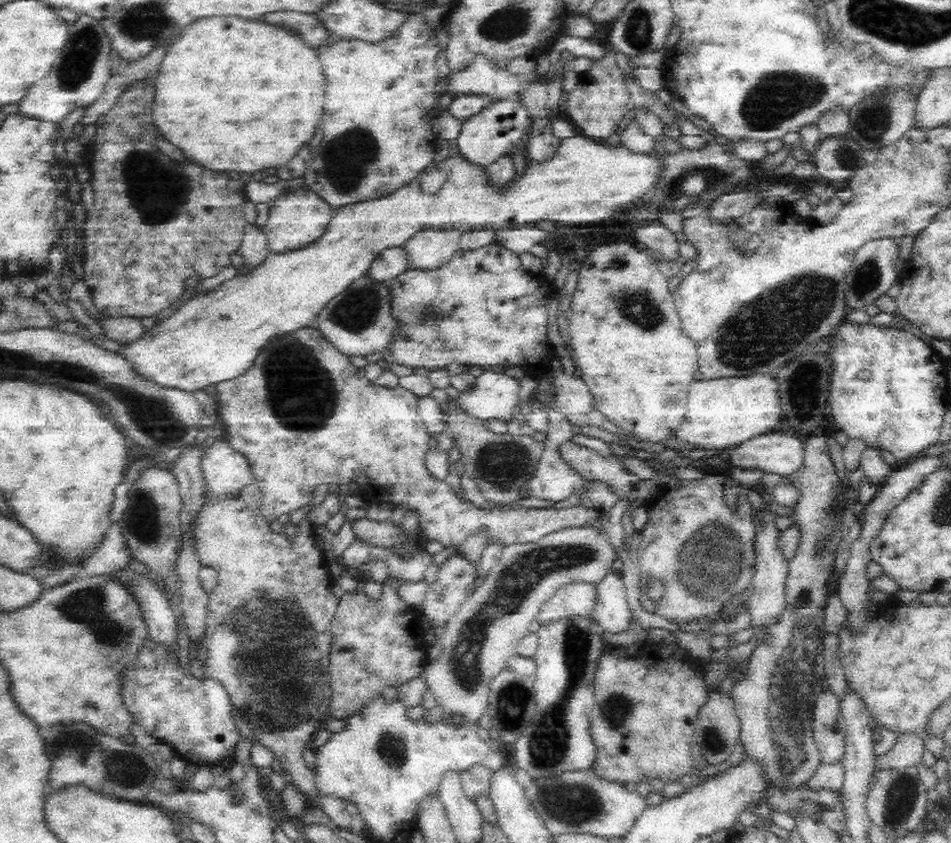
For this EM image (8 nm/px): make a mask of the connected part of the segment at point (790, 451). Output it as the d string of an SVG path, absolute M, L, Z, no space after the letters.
M760 433L727 447L728 463L742 470L762 470L786 477L801 465L804 442L785 433Z

